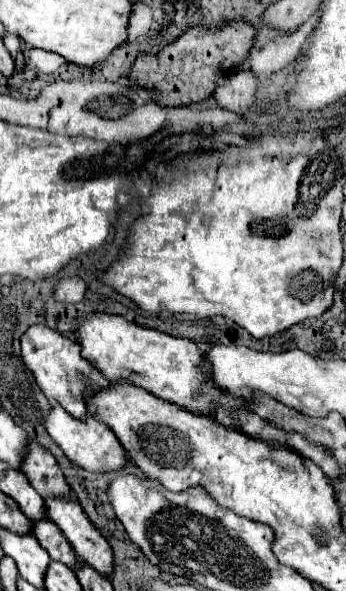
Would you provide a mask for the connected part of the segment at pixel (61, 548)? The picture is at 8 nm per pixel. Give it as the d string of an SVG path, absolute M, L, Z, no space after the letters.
M40 520L34 524L34 536L38 538L40 546L46 548L46 552L50 554L52 560L58 560L62 564L66 564L68 568L76 568L78 564L78 556L72 550L72 546L68 544L66 536L60 532L60 528L56 528L54 522L50 520Z

